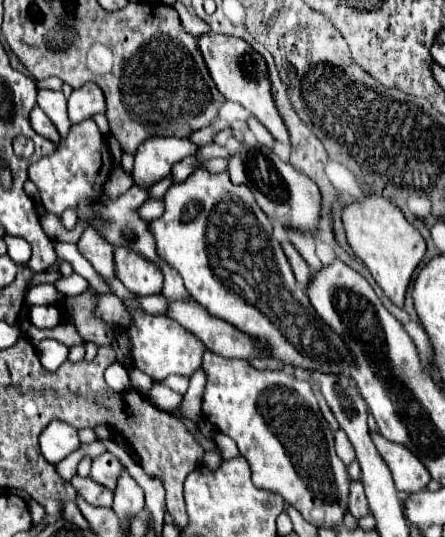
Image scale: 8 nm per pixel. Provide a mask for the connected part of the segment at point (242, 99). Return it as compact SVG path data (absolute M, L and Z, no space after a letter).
M208 32L198 38L198 50L202 52L202 58L206 60L206 68L218 88L218 92L232 102L242 104L250 114L262 122L262 126L280 142L288 144L288 130L278 116L278 110L274 106L272 94L270 94L270 80L266 76L266 62L258 52L254 52L244 40L232 38L232 36L222 36Z

